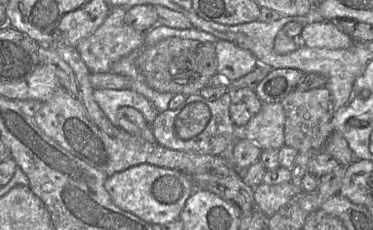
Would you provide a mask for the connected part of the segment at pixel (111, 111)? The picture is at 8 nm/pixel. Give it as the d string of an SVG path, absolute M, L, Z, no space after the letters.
M131 88L123 90L94 89L93 96L109 121L116 127L119 127L117 112L123 106L131 106L140 111L150 126L158 114L148 99Z

